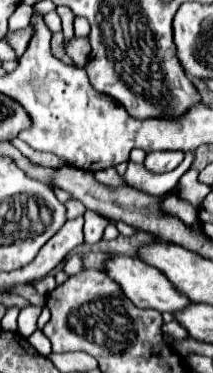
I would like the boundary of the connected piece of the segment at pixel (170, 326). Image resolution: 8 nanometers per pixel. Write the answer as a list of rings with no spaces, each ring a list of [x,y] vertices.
[[[172,319],[170,323],[164,323],[162,331],[170,333],[174,339],[188,339],[188,333],[186,333],[186,329],[182,325],[178,325],[178,319]]]

